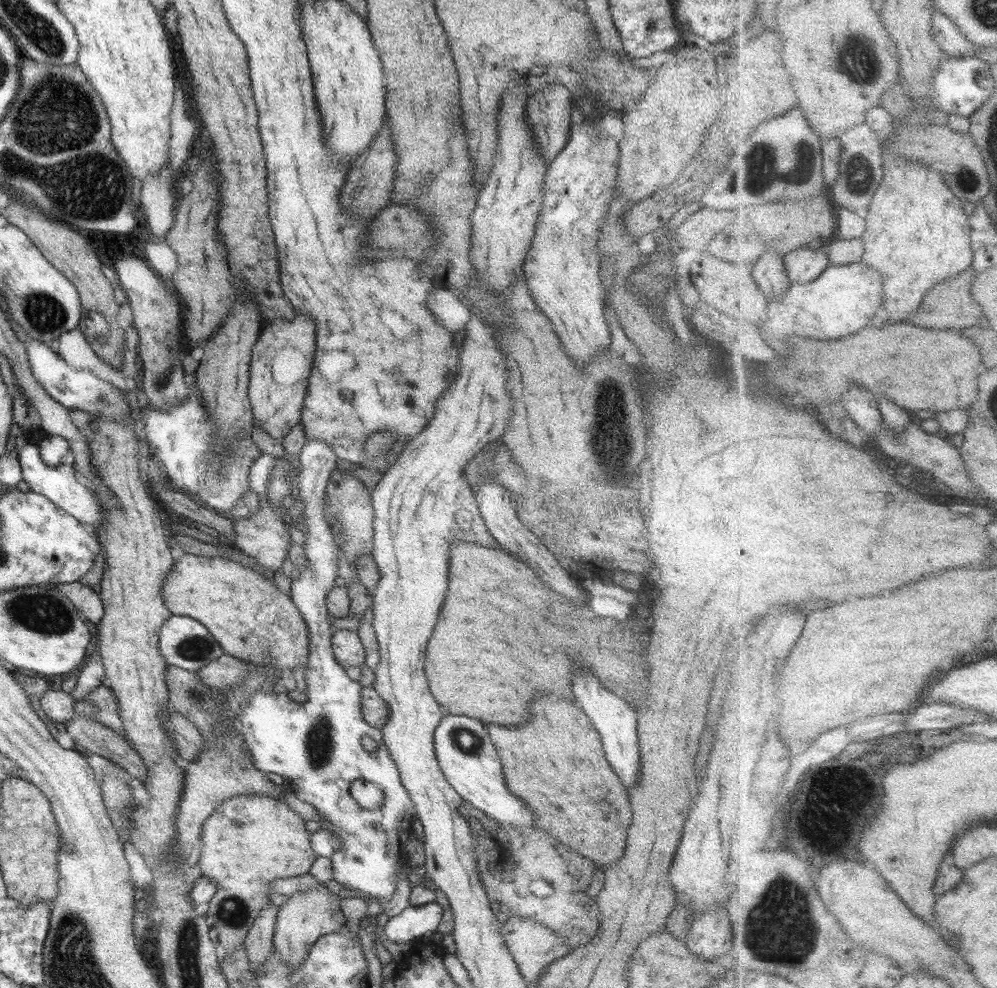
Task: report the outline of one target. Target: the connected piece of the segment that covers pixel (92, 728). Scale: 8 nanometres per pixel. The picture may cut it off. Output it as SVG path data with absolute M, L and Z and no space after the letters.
M76 713L65 724L67 732L76 742L77 749L90 750L106 757L120 768L136 777L140 783L146 781L146 766L129 742L112 729Z

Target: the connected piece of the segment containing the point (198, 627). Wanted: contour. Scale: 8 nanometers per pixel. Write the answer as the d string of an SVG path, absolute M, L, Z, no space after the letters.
M172 615L158 633L160 654L170 666L197 671L223 655L222 647L210 631L195 618Z

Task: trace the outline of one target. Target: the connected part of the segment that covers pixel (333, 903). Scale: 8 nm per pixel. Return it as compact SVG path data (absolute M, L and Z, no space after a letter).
M319 883L316 888L301 890L286 897L283 905L279 907L273 934L274 951L286 970L299 968L298 964L308 958L310 947L318 938L346 925L346 917L340 909L340 900L342 899L338 895L328 889L327 883Z

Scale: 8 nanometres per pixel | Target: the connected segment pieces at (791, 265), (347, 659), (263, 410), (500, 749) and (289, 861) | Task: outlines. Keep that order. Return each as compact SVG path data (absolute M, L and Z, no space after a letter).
M804 246L786 256L790 278L796 284L810 284L818 280L828 270L830 264L832 264L832 256L826 246L818 251Z
M335 629L331 636L331 647L338 664L361 666L365 662L365 650L357 631L352 629Z
M297 313L292 320L277 318L265 326L254 344L247 390L253 422L276 440L281 440L300 422L315 350L316 324L311 316Z
M554 694L534 696L530 714L532 718L520 726L485 725L503 765L506 789L532 810L539 829L548 832L572 852L604 867L617 861L625 853L625 840L627 830L633 824L633 813L628 787L622 786L619 776L606 762L598 732L580 708Z
M245 795L240 797L234 797L230 799L230 801L226 801L221 804L215 810L215 812L210 814L210 818L208 818L208 821L206 821L206 823L204 823L204 825L202 826L202 848L200 852L200 859L198 860L197 864L199 865L199 869L201 870L201 876L204 876L204 878L208 878L211 881L215 882L216 886L216 892L215 894L213 894L214 896L212 900L210 900L210 903L207 904L205 911L206 915L212 917L212 920L214 920L211 929L212 934L225 948L226 956L232 955L236 948L238 948L238 946L242 945L245 942L246 935L248 934L248 931L252 928L252 925L254 924L256 918L258 918L258 915L260 915L260 911L270 906L270 894L273 893L273 890L271 889L271 886L269 884L271 884L271 882L276 879L297 877L310 872L310 866L312 866L314 860L318 858L318 855L316 854L316 852L314 852L314 850L311 849L310 836L312 836L312 833L306 830L305 824L306 821L304 821L302 817L298 817L298 814L296 814L296 812L294 812L288 804L282 803L280 799L269 798L259 795Z

